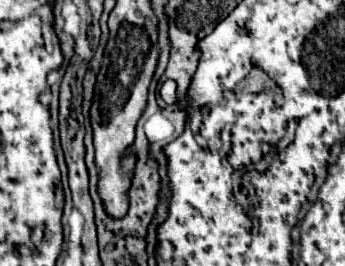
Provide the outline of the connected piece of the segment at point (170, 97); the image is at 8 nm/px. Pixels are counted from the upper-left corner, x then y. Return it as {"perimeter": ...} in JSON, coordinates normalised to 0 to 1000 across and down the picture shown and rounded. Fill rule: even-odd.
{"perimeter":[[[481,301],[464,331],[464,361],[481,391],[510,391],[516,361],[510,361],[510,308],[504,301]]]}

